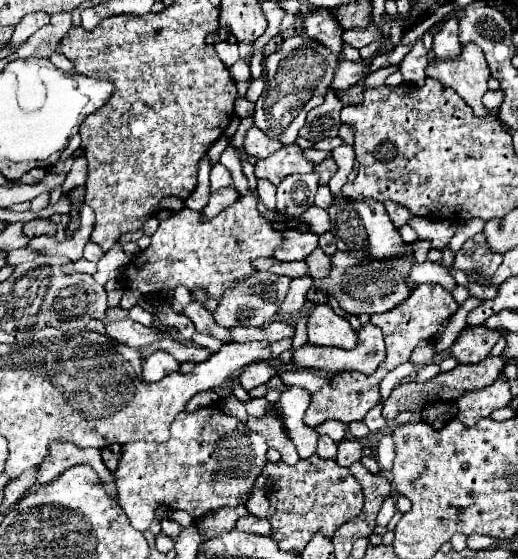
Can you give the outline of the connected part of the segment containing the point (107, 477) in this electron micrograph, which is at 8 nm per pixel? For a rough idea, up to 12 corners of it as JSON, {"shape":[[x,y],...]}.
{"shape":[[52,442],[38,482],[48,484],[78,464],[92,466],[118,500],[116,480],[96,448]]}

